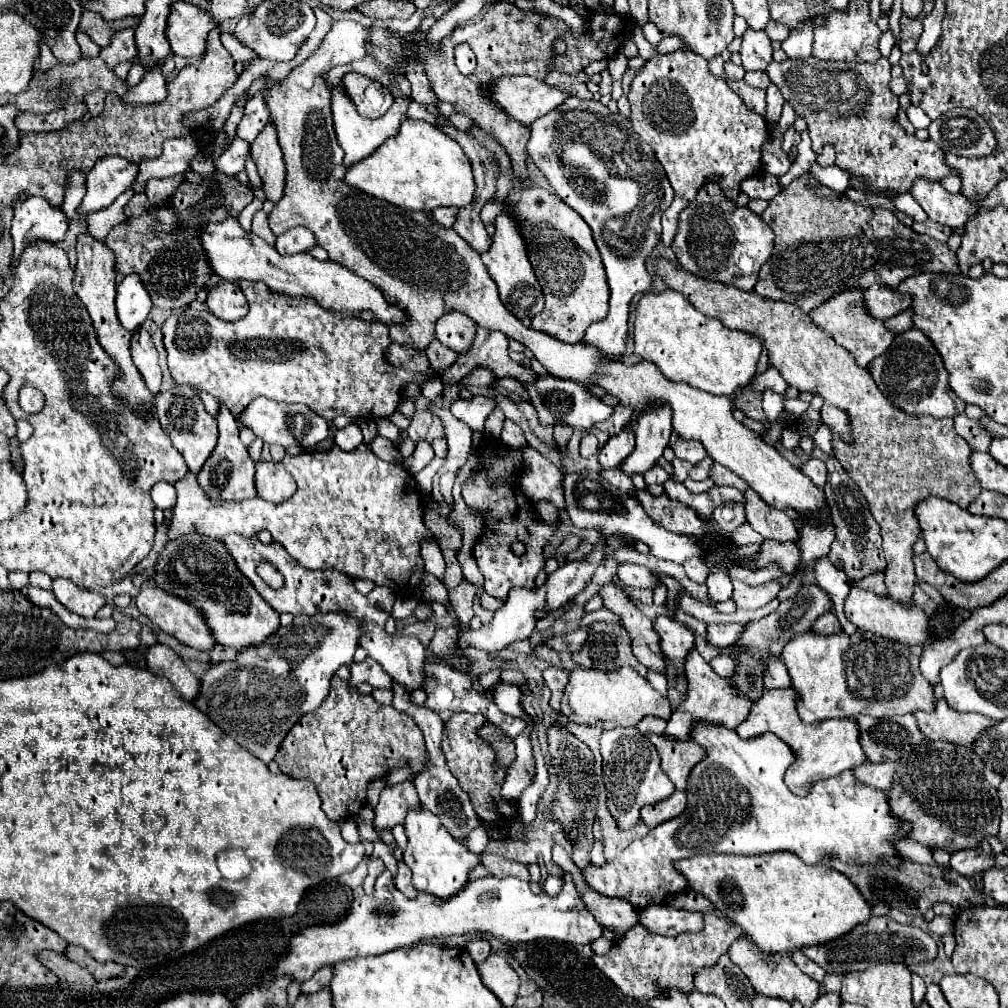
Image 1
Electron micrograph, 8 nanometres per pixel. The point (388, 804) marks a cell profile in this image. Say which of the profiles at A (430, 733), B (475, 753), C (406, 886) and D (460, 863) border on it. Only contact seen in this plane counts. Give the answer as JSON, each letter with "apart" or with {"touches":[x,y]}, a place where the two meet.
{"A":{"touches":[416,791]},"B":"apart","C":"apart","D":{"touches":[407,810]}}

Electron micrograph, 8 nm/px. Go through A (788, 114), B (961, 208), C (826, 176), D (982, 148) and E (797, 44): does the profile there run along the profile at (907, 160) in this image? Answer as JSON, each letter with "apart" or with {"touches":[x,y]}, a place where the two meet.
{"A":{"touches":[793,107]},"B":{"touches":[924,178]},"C":{"touches":[847,171]},"D":{"touches":[937,145]},"E":{"touches":[799,58]}}

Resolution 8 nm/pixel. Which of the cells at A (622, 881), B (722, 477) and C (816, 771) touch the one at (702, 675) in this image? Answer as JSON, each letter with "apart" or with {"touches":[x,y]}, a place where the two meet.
{"A":{"touches":[711,723]},"B":"apart","C":{"touches":[746,717]}}

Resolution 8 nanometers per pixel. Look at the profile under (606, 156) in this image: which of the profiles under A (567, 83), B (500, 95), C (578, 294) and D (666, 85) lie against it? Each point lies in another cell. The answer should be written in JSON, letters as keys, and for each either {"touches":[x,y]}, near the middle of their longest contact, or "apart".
{"A":{"touches":[580,98]},"B":{"touches":[549,112]},"C":{"touches":[599,255]},"D":{"touches":[663,171]}}

